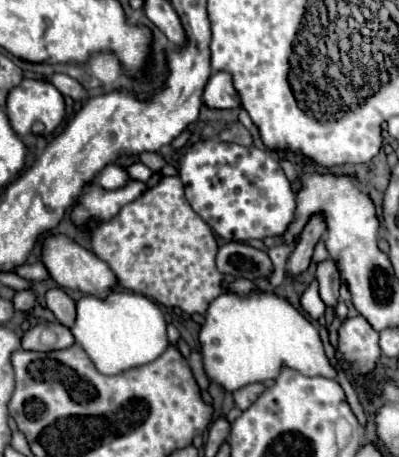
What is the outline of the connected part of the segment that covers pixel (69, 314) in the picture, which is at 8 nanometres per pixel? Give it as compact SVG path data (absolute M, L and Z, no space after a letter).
M49 289L47 295L45 295L45 301L47 301L47 307L55 313L55 317L71 327L73 321L75 321L75 301L61 289Z

